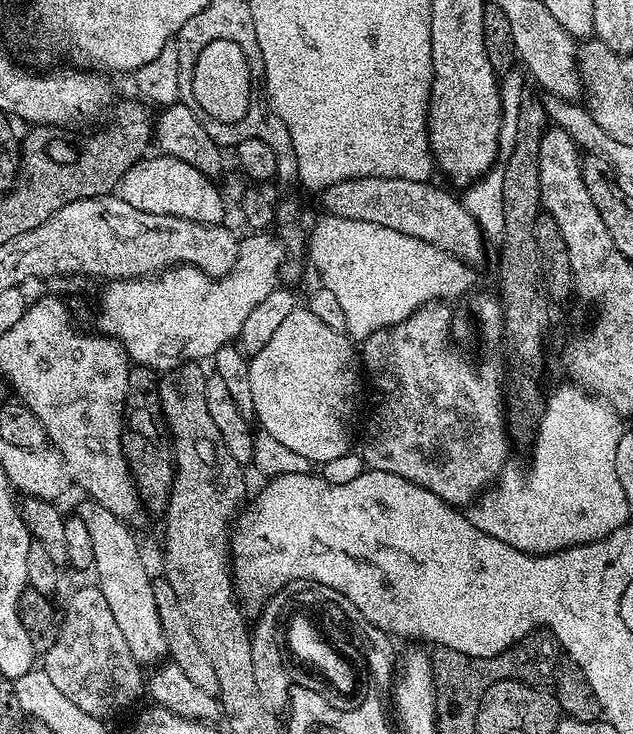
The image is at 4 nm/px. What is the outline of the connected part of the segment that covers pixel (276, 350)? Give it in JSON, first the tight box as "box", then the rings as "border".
{"box":[248,306,362,466],"border":[[[298,306],[281,322],[278,330],[274,330],[270,342],[249,359],[248,369],[256,420],[275,441],[281,442],[294,454],[308,458],[314,466],[353,451],[352,431],[356,428],[356,403],[360,400],[362,360],[357,345],[344,332],[326,326],[326,322],[322,322],[308,307]]]}

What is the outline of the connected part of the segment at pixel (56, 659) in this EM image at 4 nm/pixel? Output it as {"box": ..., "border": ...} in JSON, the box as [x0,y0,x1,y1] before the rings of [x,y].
{"box":[42,586,146,716],"border":[[[97,586],[80,588],[69,598],[68,605],[62,608],[58,638],[54,646],[43,653],[42,660],[42,671],[50,674],[50,682],[54,682],[74,706],[91,716],[116,716],[146,692],[146,676],[140,673],[142,665],[131,654]]]}

